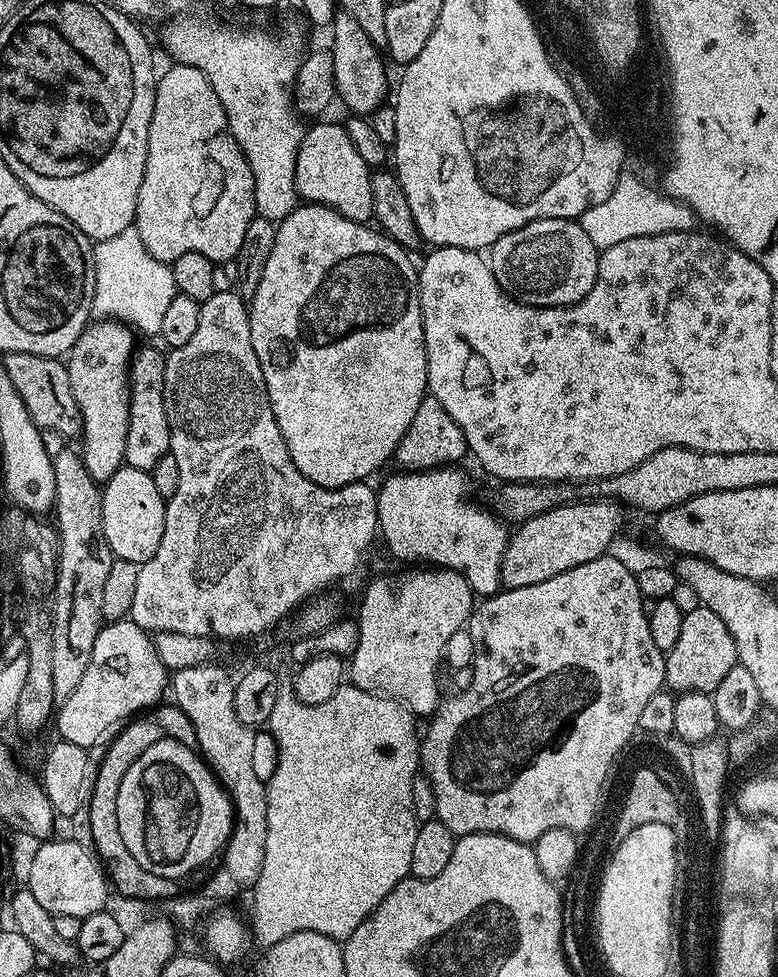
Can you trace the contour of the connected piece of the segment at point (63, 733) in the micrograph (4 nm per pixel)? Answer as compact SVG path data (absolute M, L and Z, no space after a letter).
M130 618L105 623L98 638L94 638L94 654L90 654L90 666L86 666L82 682L78 682L74 694L64 699L55 713L54 728L56 724L59 739L91 749L92 744L104 735L107 737L117 726L159 705L160 695L163 692L165 695L169 684L170 673L162 666L149 633Z

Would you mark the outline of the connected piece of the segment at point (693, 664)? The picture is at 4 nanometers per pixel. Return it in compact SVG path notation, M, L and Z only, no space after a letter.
M701 606L696 610L684 614L682 618L682 631L678 634L678 642L666 653L664 658L664 682L673 693L681 692L706 692L712 694L722 678L726 677L730 668L737 663L734 638L730 636L730 630L714 610Z

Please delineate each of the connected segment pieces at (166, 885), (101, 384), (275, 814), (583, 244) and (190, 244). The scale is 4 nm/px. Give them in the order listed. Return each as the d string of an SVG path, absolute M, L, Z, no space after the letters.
M133 719L131 722L125 723L111 737L111 740L113 739L112 745L105 750L100 764L98 760L98 767L95 769L92 781L90 802L87 807L90 814L92 848L110 881L111 887L114 889L115 895L117 892L118 895L125 896L128 900L159 900L159 902L165 902L172 897L181 895L182 892L182 888L180 888L181 881L179 879L163 876L162 874L150 874L150 870L146 870L146 866L138 866L138 862L130 854L130 850L126 850L126 842L122 842L122 834L118 834L118 786L122 786L122 778L126 774L126 770L130 766L134 766L134 762L138 762L138 758L142 758L142 750L146 750L148 740L156 742L156 736L160 736L160 728L156 728L156 724L137 724Z
M97 319L85 327L78 342L74 342L71 352L66 356L70 390L74 394L74 402L78 402L78 410L82 418L84 465L90 472L90 478L94 478L101 486L124 464L126 434L130 430L130 394L132 393L130 373L134 355L132 336L134 337L133 329L126 324L121 324L119 320Z
M284 682L284 683L281 683L281 685L280 685L280 693L279 693L279 694L278 694L278 699L277 699L277 700L275 700L275 701L274 701L274 710L273 710L273 711L272 711L272 713L271 713L271 714L270 714L270 718L269 718L269 719L268 719L268 723L267 723L267 725L266 725L266 728L267 728L267 731L268 731L268 730L270 730L270 731L272 731L272 736L273 736L273 738L274 738L274 739L276 739L276 769L274 769L274 770L273 770L273 772L272 772L272 777L270 777L270 778L269 778L269 777L267 777L267 780L266 780L266 785L267 785L267 794L268 794L268 797L267 797L267 798L266 798L266 826L267 826L267 827L268 827L268 829L267 829L267 830L266 830L266 846L265 846L265 861L264 861L264 862L262 862L262 868L261 868L261 874L260 874L260 877L259 877L259 878L257 878L257 880L256 880L256 882L255 882L255 885L254 885L254 887L253 887L253 888L252 888L252 889L251 889L251 892L252 892L252 891L253 891L253 892L252 892L252 900L253 900L253 904L252 904L252 920L251 920L251 916L250 916L250 936L251 936L251 939L252 939L252 940L253 940L253 941L255 941L255 943L256 943L256 940L257 940L257 942L258 942L258 943L260 943L260 945L259 945L259 947L260 947L260 948L261 948L261 949L266 949L266 948L269 948L269 947L270 947L270 946L274 946L274 942L282 942L282 938L290 938L290 934L298 934L298 933L299 933L299 932L317 932L317 933L318 933L318 934L326 934L326 938L330 938L330 939L331 939L331 940L338 940L338 941L341 941L341 942L343 942L343 941L345 941L345 940L347 940L347 938L348 938L348 936L349 936L349 935L350 935L350 934L354 934L354 930L356 930L356 929L357 929L357 928L358 928L358 926L359 926L359 925L360 925L360 923L361 923L361 922L363 922L363 920L365 920L365 918L366 918L366 917L367 917L367 916L368 916L368 915L369 915L369 914L371 914L371 913L372 913L372 912L373 912L373 910L374 910L374 909L375 909L375 908L377 908L377 906L379 906L379 904L380 904L380 903L381 903L381 902L382 902L382 898L386 898L386 894L390 894L390 890L394 890L394 886L398 886L398 882L402 882L402 881L403 881L403 880L406 880L406 879L409 879L409 876L410 876L410 857L411 857L411 855L412 855L412 852L413 852L413 850L414 850L414 834L415 834L415 833L416 833L416 829L417 829L417 827L418 827L418 821L417 821L417 818L416 818L416 815L415 815L415 814L414 814L414 800L413 800L413 798L412 798L412 787L413 787L413 786L414 786L414 778L415 778L415 777L416 777L416 776L417 776L417 775L418 775L418 773L419 773L419 772L420 772L420 771L421 771L421 766L420 766L420 742L421 742L421 737L420 737L420 736L419 736L419 735L418 735L418 728L417 728L417 732L416 732L416 724L415 724L415 723L416 723L416 724L417 724L417 721L416 721L416 720L415 720L415 719L414 719L414 717L413 717L413 715L412 715L412 713L411 713L411 712L409 712L409 711L408 711L408 709L407 709L407 708L405 708L405 707L404 707L404 705L403 705L403 704L401 704L401 703L400 703L400 701L399 701L399 700L394 700L394 699L392 699L392 697L391 697L391 696L385 696L385 695L383 695L383 694L377 694L377 693L376 693L376 692L375 692L375 691L372 691L372 690L369 690L369 689L368 689L368 688L367 688L367 687L364 687L364 686L341 686L341 688L340 688L340 689L339 689L339 690L338 690L338 691L336 691L336 692L335 692L335 694L334 694L334 695L333 695L333 696L331 696L331 697L330 697L330 698L326 698L326 702L318 702L318 703L317 703L317 704L303 704L303 702L302 702L302 701L300 701L300 699L299 699L299 698L298 698L298 697L297 697L297 696L295 696L295 695L294 695L294 694L293 694L293 693L292 693L292 685L291 685L291 683L288 683L288 682Z
M542 218L498 238L498 242L492 244L486 259L494 278L498 278L505 292L521 304L529 304L531 308L564 308L567 304L577 304L579 300L586 298L586 294L590 294L598 278L600 252L576 220Z
M173 63L168 67L172 68L166 69L165 72L163 69L162 75L156 82L154 114L150 118L150 134L148 135L148 149L146 150L146 170L142 174L142 186L138 190L134 227L138 230L139 237L142 238L142 246L146 246L146 250L154 258L161 260L163 264L171 265L173 260L182 258L182 254L190 254L191 252L202 254L213 262L219 262L219 260L235 261L238 250L242 250L242 238L246 235L246 226L250 226L250 222L257 215L252 171L238 146L238 142L234 142L234 138L230 134L224 107L222 102L218 102L218 94L214 94L214 86L210 86L210 82L206 82L206 74L202 74L202 70L194 70L194 66L186 66L185 64Z

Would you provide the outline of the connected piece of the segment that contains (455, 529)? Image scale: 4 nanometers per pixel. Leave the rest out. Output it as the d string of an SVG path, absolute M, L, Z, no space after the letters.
M449 466L446 468L431 468L425 472L410 472L407 470L397 471L397 476L392 476L384 485L379 485L376 493L376 501L378 502L378 536L388 547L388 552L396 560L405 560L408 566L431 566L434 568L449 568L458 574L462 574L462 578L466 578L466 582L471 586L473 593L477 597L487 598L493 596L495 592L501 591L500 571L502 570L502 554L506 554L506 546L508 545L508 537L510 528L507 523L495 511L487 512L480 504L472 501L472 484L468 481L468 476L463 472L463 467Z

